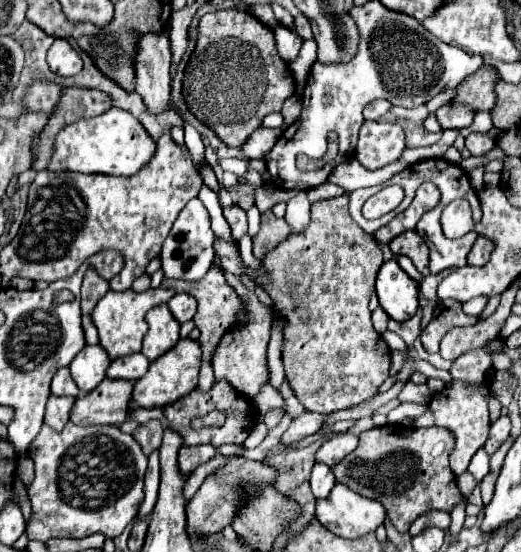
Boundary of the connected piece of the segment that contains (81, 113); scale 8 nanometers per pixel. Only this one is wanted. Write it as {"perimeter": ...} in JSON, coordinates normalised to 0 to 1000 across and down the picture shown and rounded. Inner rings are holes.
{"perimeter":[[[123,159],[115,167],[115,181],[104,192],[92,225],[81,232],[73,246],[73,268],[69,286],[61,290],[61,308],[84,308],[92,297],[92,286],[100,279],[100,257],[115,232],[157,217],[177,214],[188,207],[200,207],[211,199],[211,178],[200,167],[188,163],[161,163],[161,159]]]}

